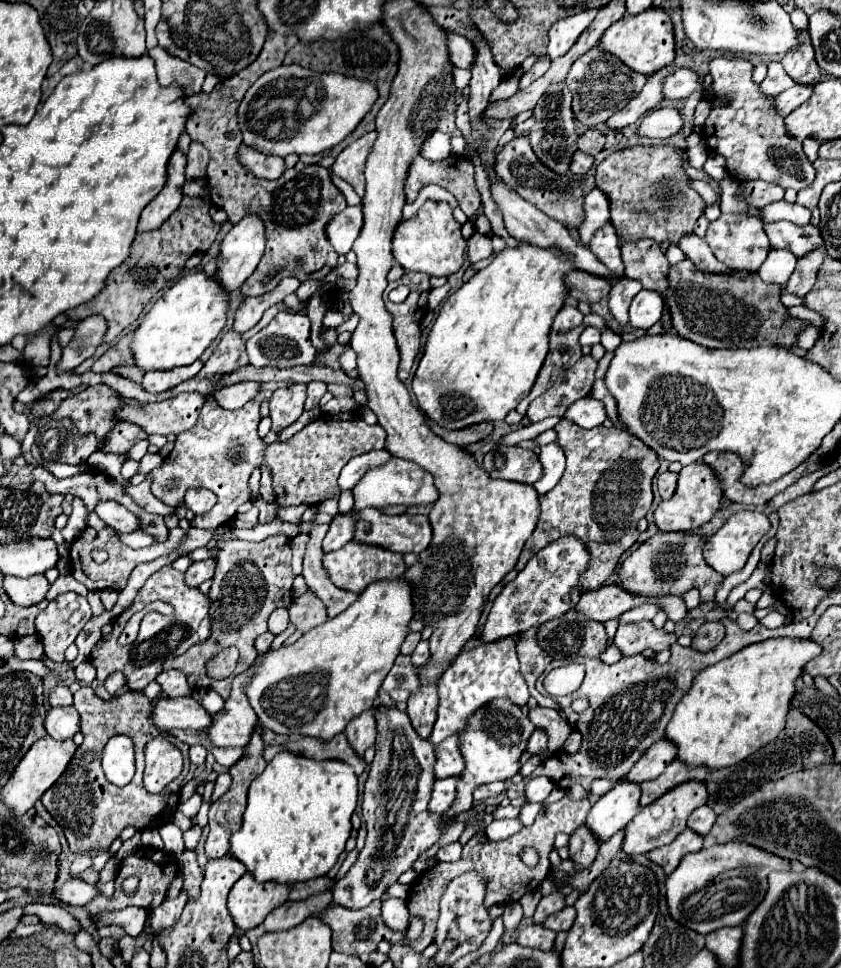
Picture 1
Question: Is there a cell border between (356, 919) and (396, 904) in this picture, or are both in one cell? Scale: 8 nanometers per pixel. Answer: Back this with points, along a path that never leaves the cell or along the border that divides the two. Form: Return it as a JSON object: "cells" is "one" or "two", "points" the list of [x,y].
{"cells":"two","points":[[383,901],[381,907],[381,921],[384,921],[384,924],[390,930],[393,930],[397,933],[406,934]]}

